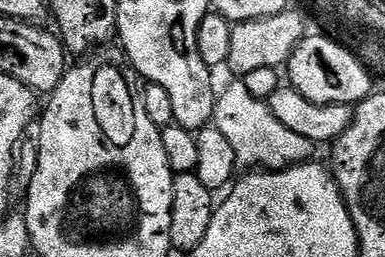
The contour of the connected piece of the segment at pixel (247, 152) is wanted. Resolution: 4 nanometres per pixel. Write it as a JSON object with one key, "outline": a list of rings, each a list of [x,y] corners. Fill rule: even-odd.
{"outline":[[[242,80],[231,81],[235,82],[218,91],[213,125],[229,139],[229,144],[233,144],[233,152],[237,152],[240,167],[274,172],[286,170],[288,166],[298,166],[314,155],[311,153],[317,150],[316,143],[305,140],[305,136],[293,132],[293,128],[285,128],[285,124],[281,124],[281,120],[273,116],[266,101],[252,96]]]}

